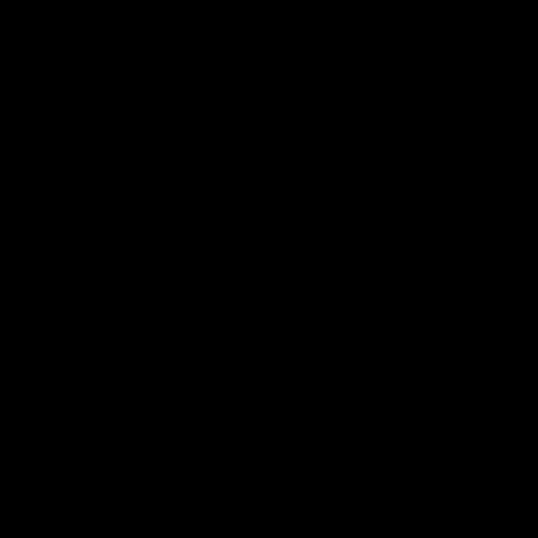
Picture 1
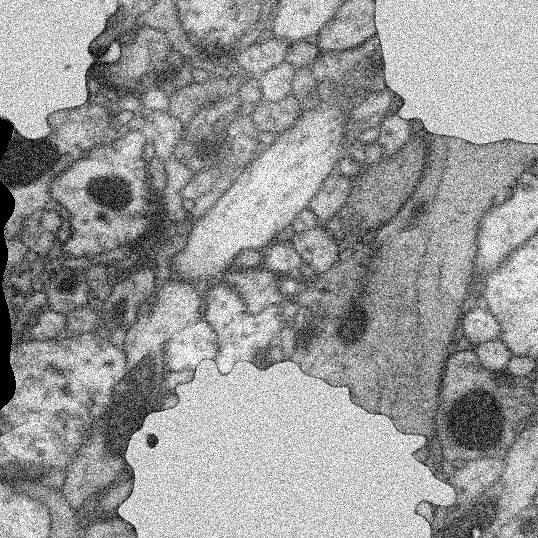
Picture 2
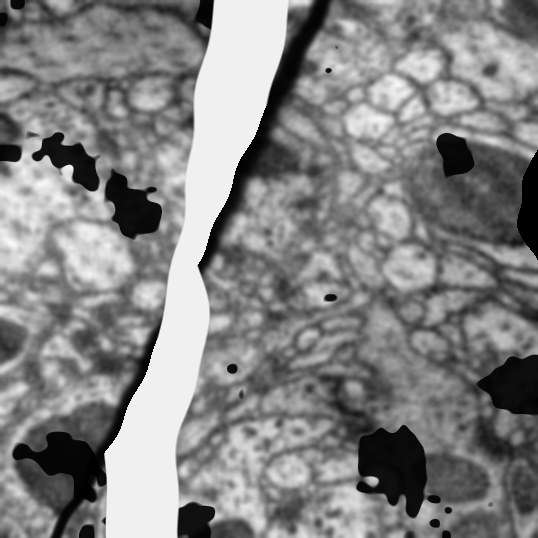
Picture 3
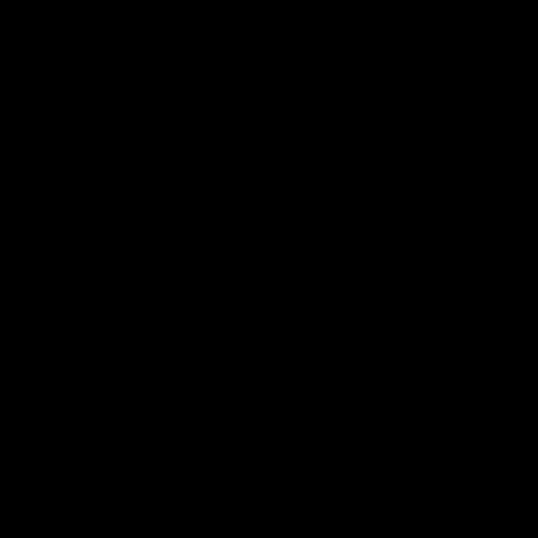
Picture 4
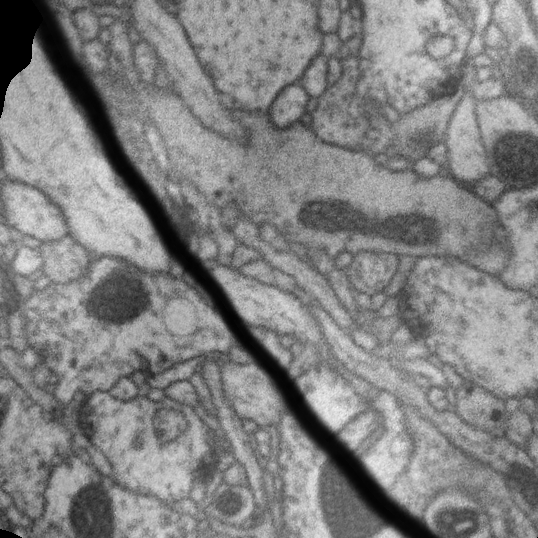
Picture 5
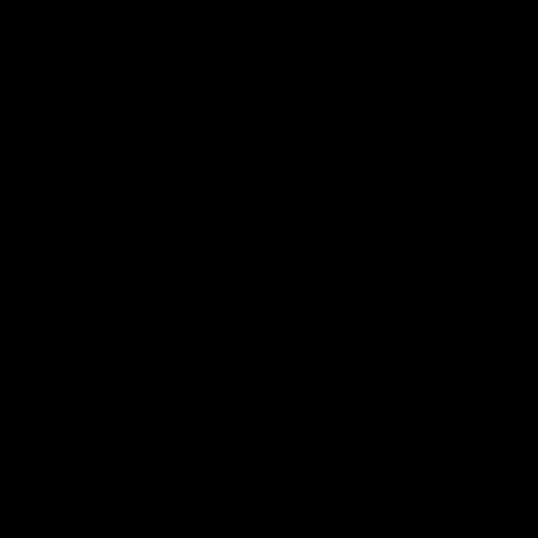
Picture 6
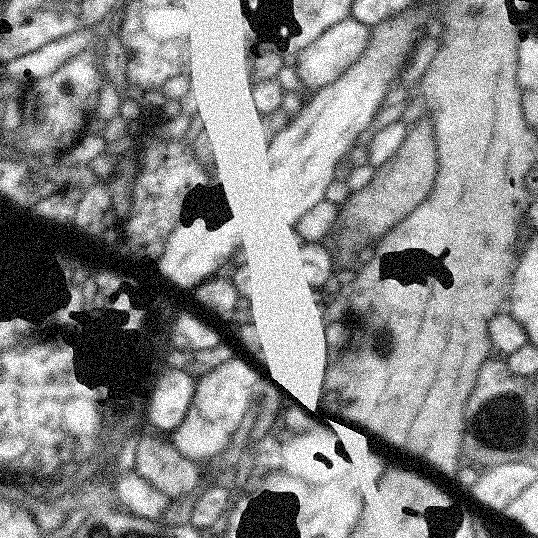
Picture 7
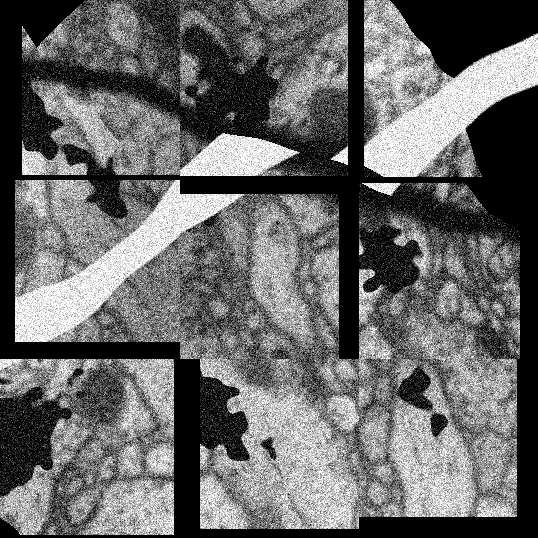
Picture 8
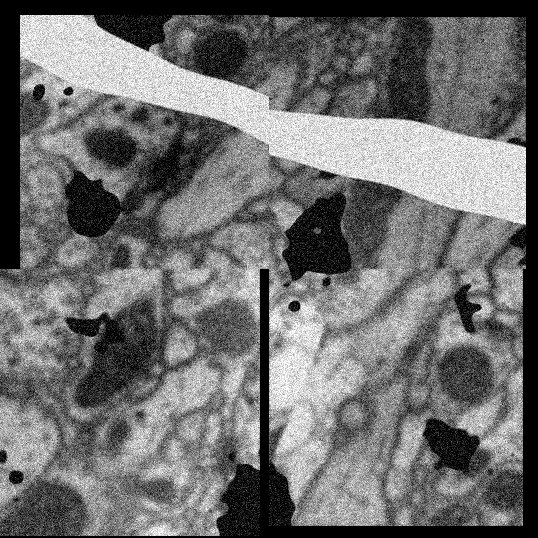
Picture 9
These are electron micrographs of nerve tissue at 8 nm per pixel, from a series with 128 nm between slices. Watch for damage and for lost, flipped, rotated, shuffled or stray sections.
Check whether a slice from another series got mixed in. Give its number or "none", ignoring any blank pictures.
3

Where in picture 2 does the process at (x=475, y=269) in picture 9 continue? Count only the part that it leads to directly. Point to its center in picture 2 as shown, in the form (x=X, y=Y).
(x=479, y=326)

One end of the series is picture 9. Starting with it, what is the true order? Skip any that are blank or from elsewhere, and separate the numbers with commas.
9, 2, 7, 8, 5

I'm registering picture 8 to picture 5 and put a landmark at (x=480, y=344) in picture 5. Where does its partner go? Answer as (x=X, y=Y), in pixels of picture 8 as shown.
(x=155, y=128)

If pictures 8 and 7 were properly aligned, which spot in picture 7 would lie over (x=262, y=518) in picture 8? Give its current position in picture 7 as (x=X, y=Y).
(x=503, y=234)

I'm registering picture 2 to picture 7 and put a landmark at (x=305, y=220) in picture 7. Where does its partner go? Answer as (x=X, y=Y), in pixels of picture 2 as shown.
(x=322, y=189)

